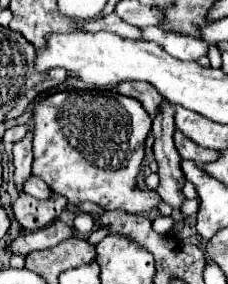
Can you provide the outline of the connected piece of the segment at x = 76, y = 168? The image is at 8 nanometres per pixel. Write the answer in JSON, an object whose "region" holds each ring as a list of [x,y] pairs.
{"region":[[[78,89],[78,91],[60,91],[60,93],[54,93],[54,95],[48,95],[46,99],[38,101],[34,105],[34,143],[32,143],[34,163],[32,163],[32,173],[38,175],[40,179],[44,179],[46,185],[52,191],[64,195],[72,205],[80,205],[84,201],[92,201],[92,203],[96,203],[96,205],[100,205],[104,209],[122,209],[122,211],[134,213],[134,215],[148,215],[162,201],[162,197],[156,191],[140,191],[138,183],[136,183],[136,177],[138,177],[138,171],[140,171],[140,165],[142,165],[142,159],[144,159],[144,141],[146,141],[150,129],[152,129],[152,119],[144,111],[140,101],[136,101],[132,97],[124,97],[124,95],[116,93],[114,89],[100,89],[100,91],[98,89]]]}

